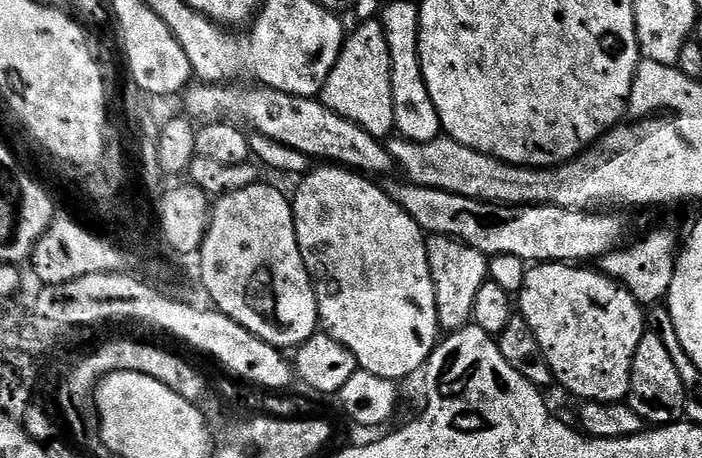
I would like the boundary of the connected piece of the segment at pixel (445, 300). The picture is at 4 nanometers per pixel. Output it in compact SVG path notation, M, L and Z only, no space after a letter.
M429 235L426 243L441 329L445 333L449 333L467 328L472 324L474 298L477 296L478 290L482 290L485 280L489 279L489 257L483 256L481 252L462 242L451 240L449 236Z

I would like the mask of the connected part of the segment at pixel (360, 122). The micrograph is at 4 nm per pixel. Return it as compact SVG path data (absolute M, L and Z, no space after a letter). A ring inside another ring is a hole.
M373 18L355 25L357 28L347 33L344 45L340 47L338 58L330 70L324 83L322 103L334 114L354 122L366 134L377 138L388 138L393 135L396 123L394 122L394 98L390 86L390 46L386 46L386 34L379 19Z

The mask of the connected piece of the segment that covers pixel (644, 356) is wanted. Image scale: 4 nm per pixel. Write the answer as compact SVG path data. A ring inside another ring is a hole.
M648 330L638 342L638 350L634 354L634 362L632 363L632 385L626 397L626 403L632 407L634 414L638 414L638 418L642 418L645 425L648 426L679 424L686 415L686 390L682 386L678 366L674 366L673 349L668 349L664 345L663 338L659 335L663 336L659 331Z

